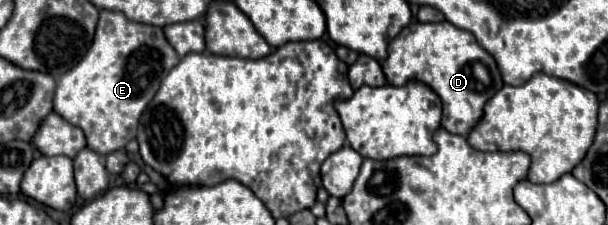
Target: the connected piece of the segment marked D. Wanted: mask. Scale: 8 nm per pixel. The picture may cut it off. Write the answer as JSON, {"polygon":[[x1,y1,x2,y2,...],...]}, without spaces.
{"polygon":[[410,22,390,44,388,58,382,62,388,84,402,86,408,78,420,78,442,100,442,128,450,134,466,136,480,120,484,104,504,86,494,58,476,42,474,34,450,22]]}

